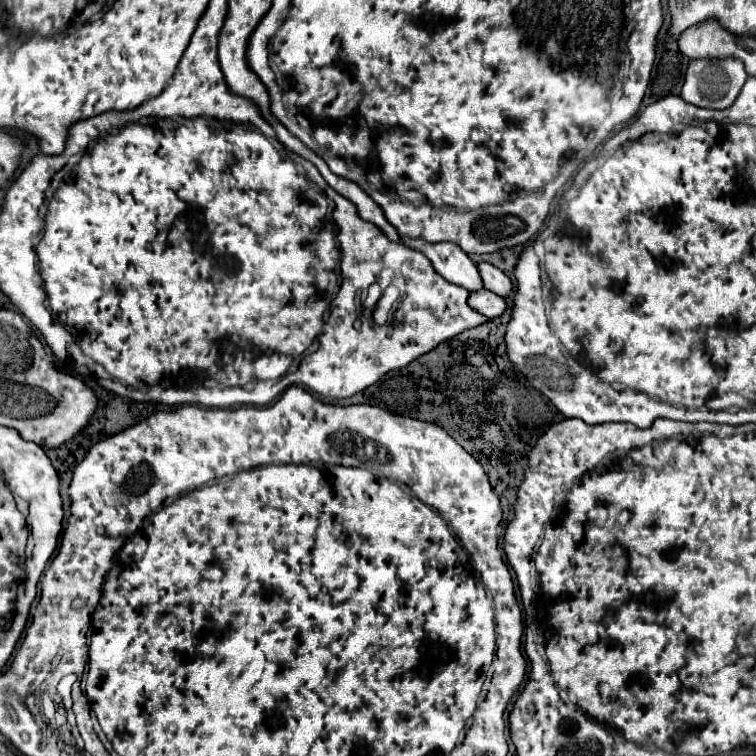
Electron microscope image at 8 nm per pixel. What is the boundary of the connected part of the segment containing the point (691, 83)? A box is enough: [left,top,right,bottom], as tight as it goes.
[682,59,748,109]

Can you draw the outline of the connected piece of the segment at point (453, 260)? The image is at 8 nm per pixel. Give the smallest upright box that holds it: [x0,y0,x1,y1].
[400,237,482,291]

